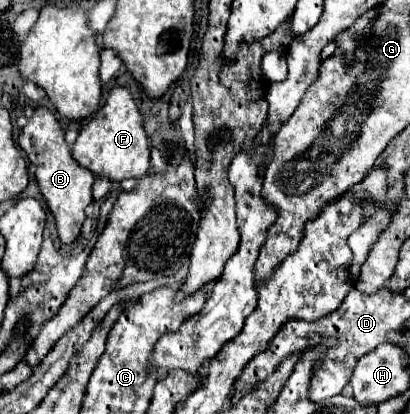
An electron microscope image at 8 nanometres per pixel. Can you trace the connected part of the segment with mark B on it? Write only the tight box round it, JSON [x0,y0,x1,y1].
[18,107,94,243]

